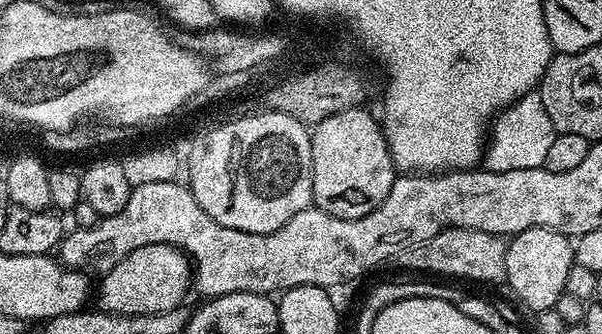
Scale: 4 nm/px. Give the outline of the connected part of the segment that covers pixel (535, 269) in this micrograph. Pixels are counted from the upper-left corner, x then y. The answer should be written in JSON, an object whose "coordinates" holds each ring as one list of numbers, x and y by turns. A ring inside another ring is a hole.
{"coordinates":[[529,226,524,232,513,235,506,242,507,252,507,276,505,285,510,285,514,289,514,294,533,312,541,312,543,310,552,310,556,304,556,300,560,300,560,296,565,294,566,285,568,284,568,272,574,264,574,242,569,237,555,230,548,228,540,228,539,226]]}

